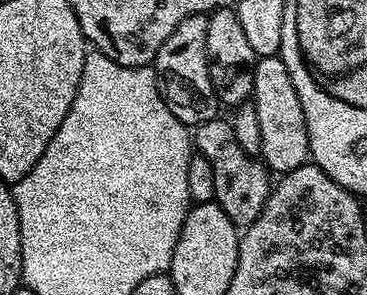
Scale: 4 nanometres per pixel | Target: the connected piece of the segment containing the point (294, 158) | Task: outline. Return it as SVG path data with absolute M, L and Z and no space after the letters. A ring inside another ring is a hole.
M278 55L256 58L251 99L257 109L257 121L261 125L261 159L272 172L286 173L308 162L309 133L305 125L305 109L301 109L301 97L293 89L293 77L285 69Z

